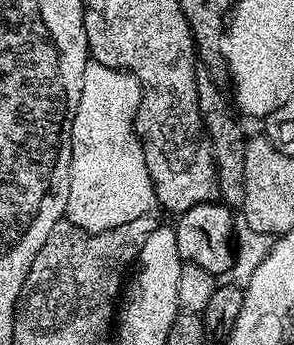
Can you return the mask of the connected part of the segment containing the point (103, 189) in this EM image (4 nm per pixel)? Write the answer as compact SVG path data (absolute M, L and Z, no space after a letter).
M90 59L84 67L80 103L72 119L70 186L65 220L89 233L124 227L132 219L153 214L156 209L152 179L144 163L144 151L134 130L142 85L125 69L104 67Z

